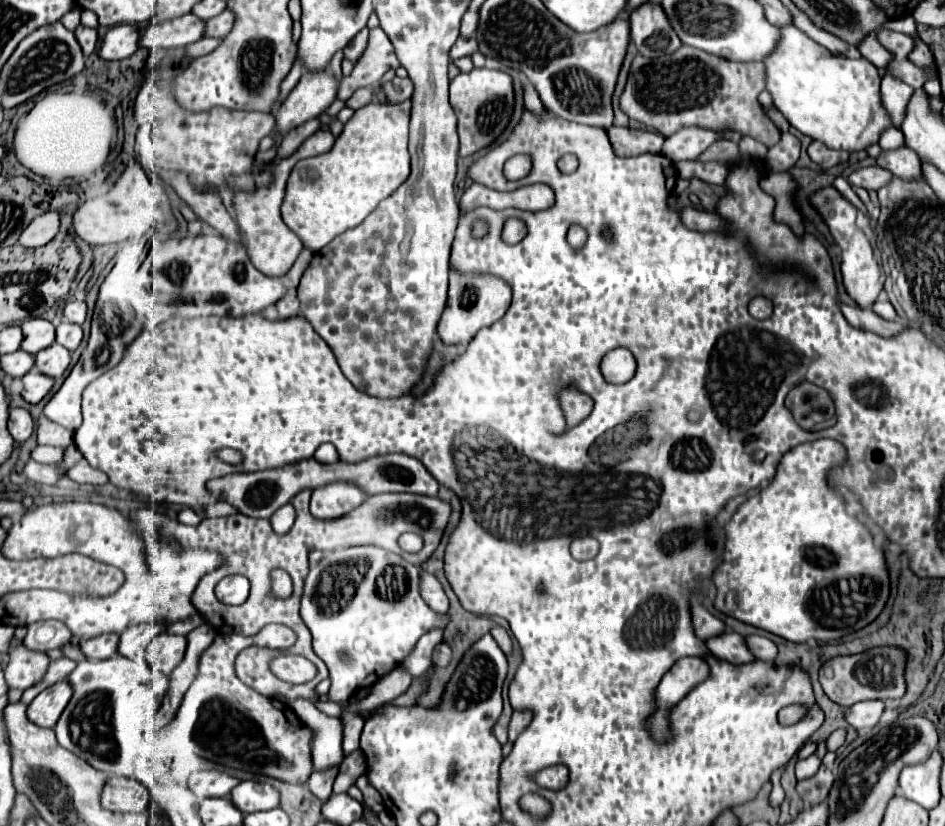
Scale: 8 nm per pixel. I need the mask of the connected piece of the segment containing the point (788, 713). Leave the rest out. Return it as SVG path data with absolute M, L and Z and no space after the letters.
M790 706L790 708L782 708L780 710L780 714L778 714L778 718L780 718L780 722L782 724L794 724L794 722L798 722L804 714L802 714L802 706Z

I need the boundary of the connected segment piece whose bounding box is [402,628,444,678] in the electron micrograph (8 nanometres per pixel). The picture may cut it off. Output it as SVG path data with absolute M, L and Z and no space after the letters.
M434 628L428 634L424 634L418 640L418 644L412 648L408 658L402 662L402 668L406 672L410 672L412 678L422 676L432 664L432 650L434 650L434 646L440 644L442 640L444 640L444 630L442 628Z

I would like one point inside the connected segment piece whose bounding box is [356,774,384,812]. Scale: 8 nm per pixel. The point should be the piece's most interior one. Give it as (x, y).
(371, 797)

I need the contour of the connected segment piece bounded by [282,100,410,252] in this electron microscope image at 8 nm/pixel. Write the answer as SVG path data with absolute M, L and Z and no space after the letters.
M410 100L400 104L368 104L344 124L330 152L300 160L286 186L282 218L302 238L304 246L318 252L338 234L362 224L372 210L388 198L410 174L408 152Z

